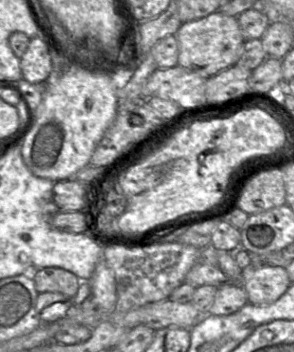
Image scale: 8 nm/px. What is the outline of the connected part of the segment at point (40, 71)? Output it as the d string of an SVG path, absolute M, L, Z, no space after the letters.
M42 34L30 39L27 50L20 58L20 64L26 81L35 84L48 79L52 72L52 58Z

